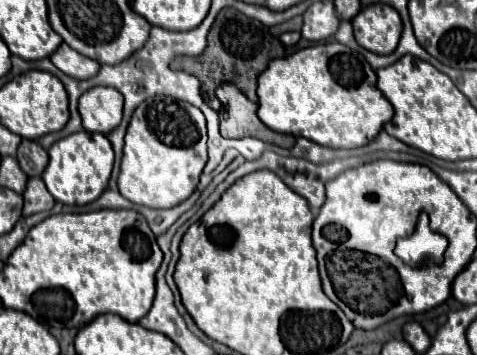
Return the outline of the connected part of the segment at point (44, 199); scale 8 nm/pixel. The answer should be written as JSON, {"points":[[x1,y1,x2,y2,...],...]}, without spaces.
{"points":[[30,178,22,196,24,196,24,216,30,216,30,214,36,214,42,210,50,210,56,202,48,194,42,178]]}

